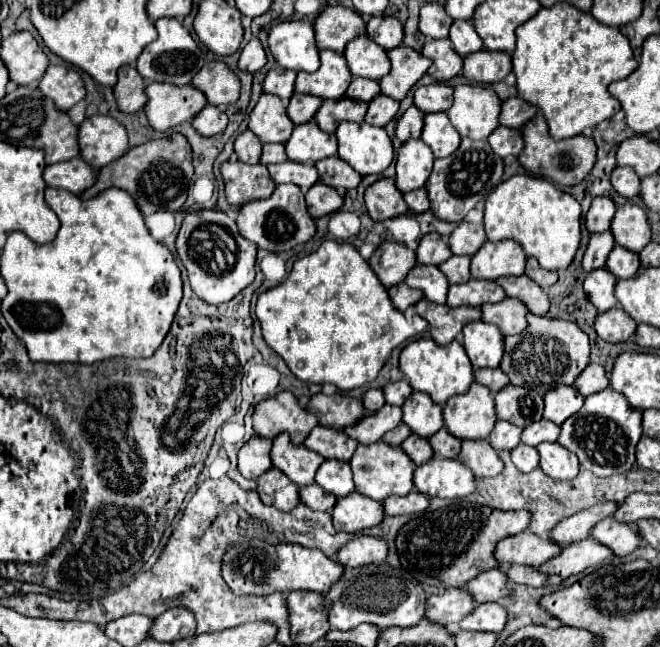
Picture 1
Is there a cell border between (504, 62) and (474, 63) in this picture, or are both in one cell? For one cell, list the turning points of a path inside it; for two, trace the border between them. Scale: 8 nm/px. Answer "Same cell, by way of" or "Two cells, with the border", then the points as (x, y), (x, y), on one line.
Same cell, by way of (491, 60)

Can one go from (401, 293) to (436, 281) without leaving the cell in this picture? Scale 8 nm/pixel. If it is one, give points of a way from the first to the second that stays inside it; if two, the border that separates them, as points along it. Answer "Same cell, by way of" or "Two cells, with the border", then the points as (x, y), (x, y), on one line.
Two cells, with the border (404, 282), (408, 284), (408, 286), (411, 286), (412, 288), (423, 290), (424, 297)

